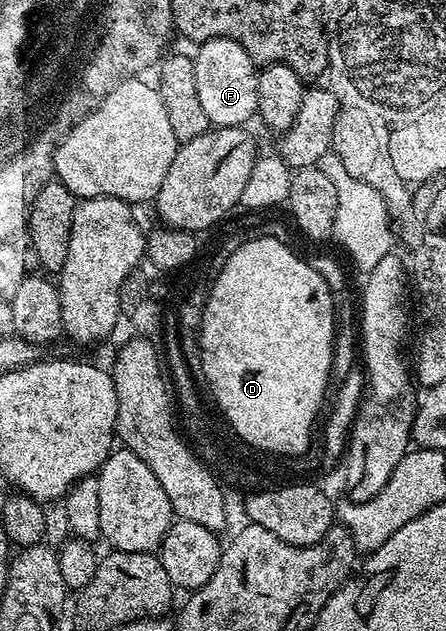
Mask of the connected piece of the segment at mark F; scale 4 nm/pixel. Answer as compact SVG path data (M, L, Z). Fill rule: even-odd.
M210 38L196 50L199 51L193 54L193 61L197 100L201 100L201 109L205 112L208 123L212 127L243 126L250 118L254 119L257 114L257 66L245 52L245 48L228 38Z

